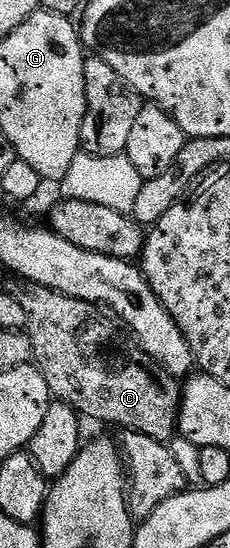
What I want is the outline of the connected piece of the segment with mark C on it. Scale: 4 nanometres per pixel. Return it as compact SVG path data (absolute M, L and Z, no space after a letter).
M33 283L23 287L25 288L18 289L17 295L21 306L25 306L25 331L31 337L35 351L34 363L45 382L49 382L52 397L74 408L80 417L87 419L88 416L103 424L120 424L120 429L149 434L149 438L154 440L170 441L179 426L180 381L160 371L155 361L136 345L126 327L119 326L115 332L116 317L104 314L96 305Z

